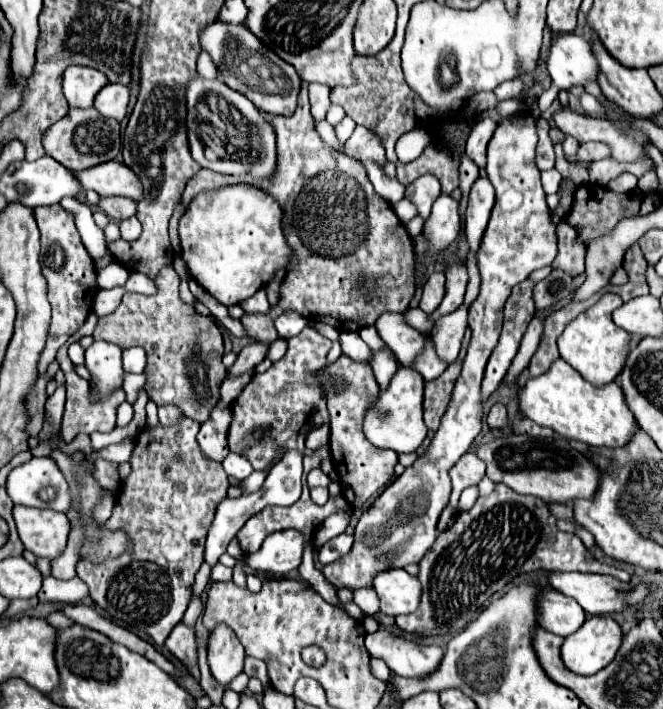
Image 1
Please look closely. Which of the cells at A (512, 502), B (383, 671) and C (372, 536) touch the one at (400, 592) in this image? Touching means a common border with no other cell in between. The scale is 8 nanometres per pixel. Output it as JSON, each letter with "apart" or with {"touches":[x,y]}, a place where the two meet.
{"A":{"touches":[419,600]},"B":"apart","C":{"touches":[383,570]}}

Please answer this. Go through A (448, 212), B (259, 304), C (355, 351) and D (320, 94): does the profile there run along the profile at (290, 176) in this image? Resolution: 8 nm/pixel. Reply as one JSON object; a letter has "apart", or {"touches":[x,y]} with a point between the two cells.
{"A":{"touches":[413,245]},"B":{"touches":[258,312]},"C":{"touches":[349,330]},"D":{"touches":[309,103]}}

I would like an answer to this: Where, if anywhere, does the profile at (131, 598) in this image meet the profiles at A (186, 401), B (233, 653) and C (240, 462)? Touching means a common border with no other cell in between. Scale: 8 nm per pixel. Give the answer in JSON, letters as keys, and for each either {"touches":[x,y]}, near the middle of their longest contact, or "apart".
{"A":{"touches":[191,418]},"B":"apart","C":{"touches":[224,470]}}

